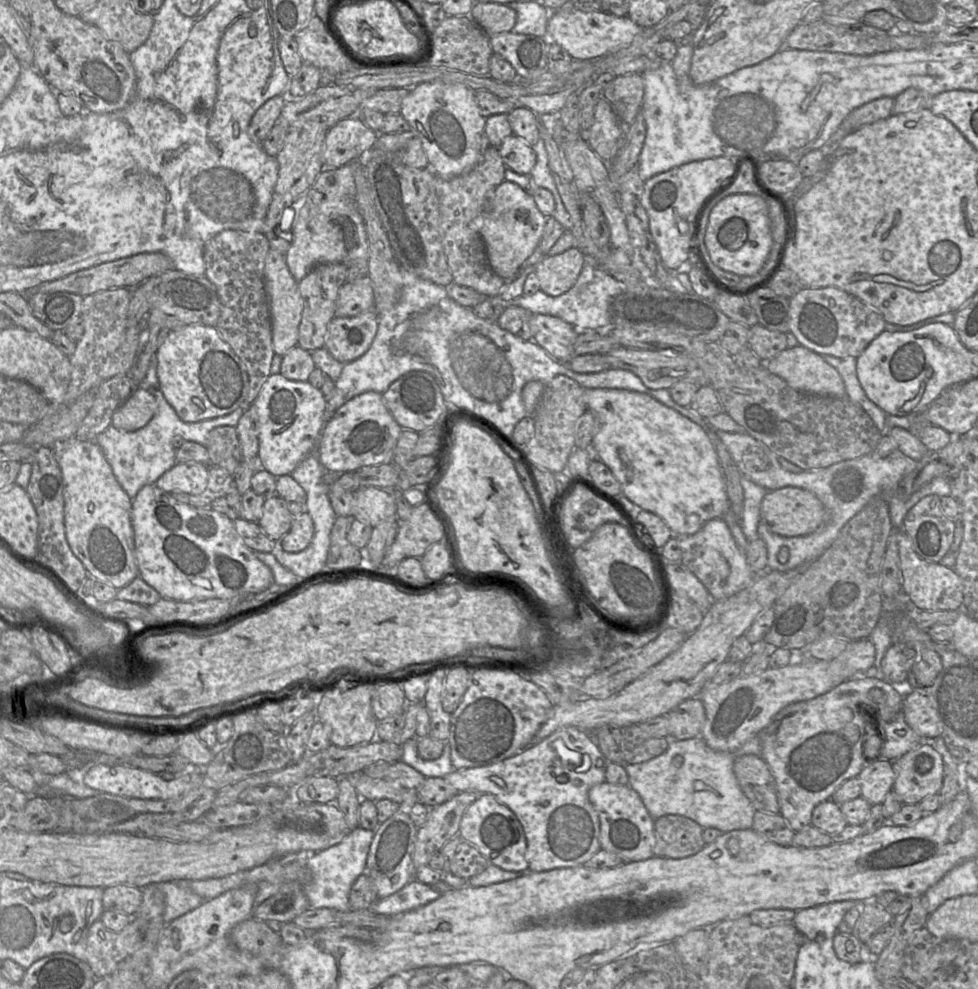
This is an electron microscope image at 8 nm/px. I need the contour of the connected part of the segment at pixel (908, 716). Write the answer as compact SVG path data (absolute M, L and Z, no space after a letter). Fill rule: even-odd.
M918 691L903 697L902 711L906 723L922 739L941 736L941 721L933 702Z

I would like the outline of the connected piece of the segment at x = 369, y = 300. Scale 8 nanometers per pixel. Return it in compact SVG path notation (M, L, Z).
M369 277L346 282L338 292L336 317L353 317L374 308L374 292Z

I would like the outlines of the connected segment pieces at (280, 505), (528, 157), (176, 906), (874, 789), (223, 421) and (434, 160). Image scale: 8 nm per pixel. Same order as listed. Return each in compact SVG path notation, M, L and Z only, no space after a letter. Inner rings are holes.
M278 495L265 498L262 516L257 523L269 538L279 542L290 530L292 521L286 500Z
M514 133L498 147L504 165L518 174L530 175L536 164L536 152L529 143Z
M161 882L157 884L165 897L165 924L197 908L205 900L194 893L185 882Z
M871 760L861 770L857 777L860 780L860 797L867 800L871 805L882 804L885 796L892 790L895 773L892 762L889 760Z
M154 354L146 377L140 384L141 388L148 390L156 399L157 410L153 418L143 428L131 432L118 430L110 425L93 440L102 449L118 484L132 500L143 486L155 484L166 471L176 464L175 455L177 449L171 443L173 436L179 435L185 441L197 442L207 447L209 433L212 429L226 425L236 427L245 410L242 407L238 407L224 416L187 423L178 417L174 408L166 401L158 388L158 384L157 358Z
M420 83L402 101L400 114L419 136L429 166L439 177L453 178L469 172L490 146L485 135L486 118L479 111L474 91L463 83Z

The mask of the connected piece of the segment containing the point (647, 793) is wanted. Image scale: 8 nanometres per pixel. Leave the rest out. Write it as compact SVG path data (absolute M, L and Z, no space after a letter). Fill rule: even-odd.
M758 736L750 738L732 752L713 750L701 737L695 737L673 741L661 755L642 763L625 764L624 769L628 775L628 785L639 794L654 820L668 814L682 815L694 820L703 829L716 828L726 833L752 828L756 810L741 790L733 771L733 764L740 756L752 754L761 757L761 753L762 745Z

